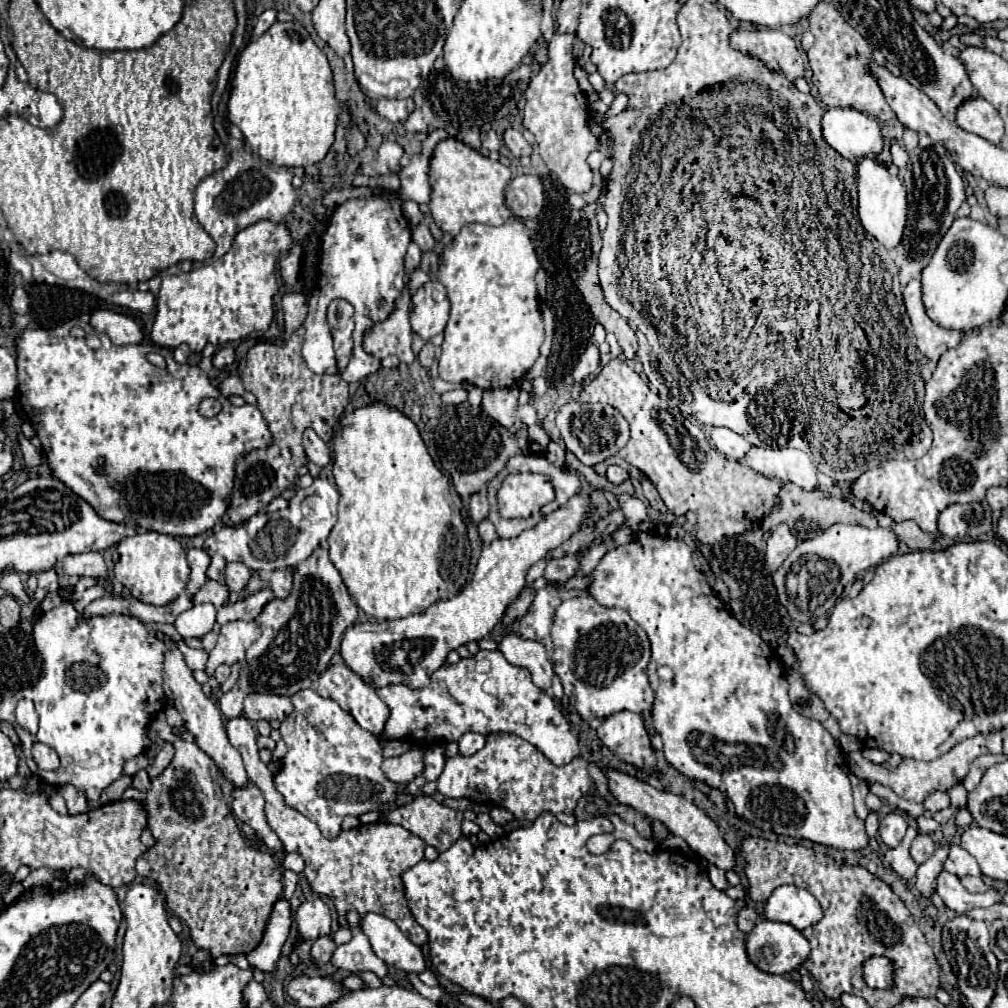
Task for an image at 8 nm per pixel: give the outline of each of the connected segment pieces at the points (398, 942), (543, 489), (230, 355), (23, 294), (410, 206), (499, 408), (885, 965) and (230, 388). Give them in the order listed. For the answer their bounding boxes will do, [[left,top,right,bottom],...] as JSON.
[[361,915,427,975],[497,473,555,519],[213,345,235,369],[11,285,29,315],[403,201,423,225],[483,391,517,427],[865,957,893,989],[219,375,245,397]]

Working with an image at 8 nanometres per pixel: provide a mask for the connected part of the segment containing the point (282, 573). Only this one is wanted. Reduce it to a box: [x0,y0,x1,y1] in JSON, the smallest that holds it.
[269,569,293,599]

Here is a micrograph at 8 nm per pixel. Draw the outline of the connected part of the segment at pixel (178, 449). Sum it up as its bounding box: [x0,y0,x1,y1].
[17,319,271,535]

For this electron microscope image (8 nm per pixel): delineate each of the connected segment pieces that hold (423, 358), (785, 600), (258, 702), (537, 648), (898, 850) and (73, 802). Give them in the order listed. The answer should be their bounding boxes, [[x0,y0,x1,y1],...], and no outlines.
[[417,341,435,369],[773,525,899,617],[245,693,293,721],[499,633,553,691],[885,827,919,881],[59,783,87,815]]

